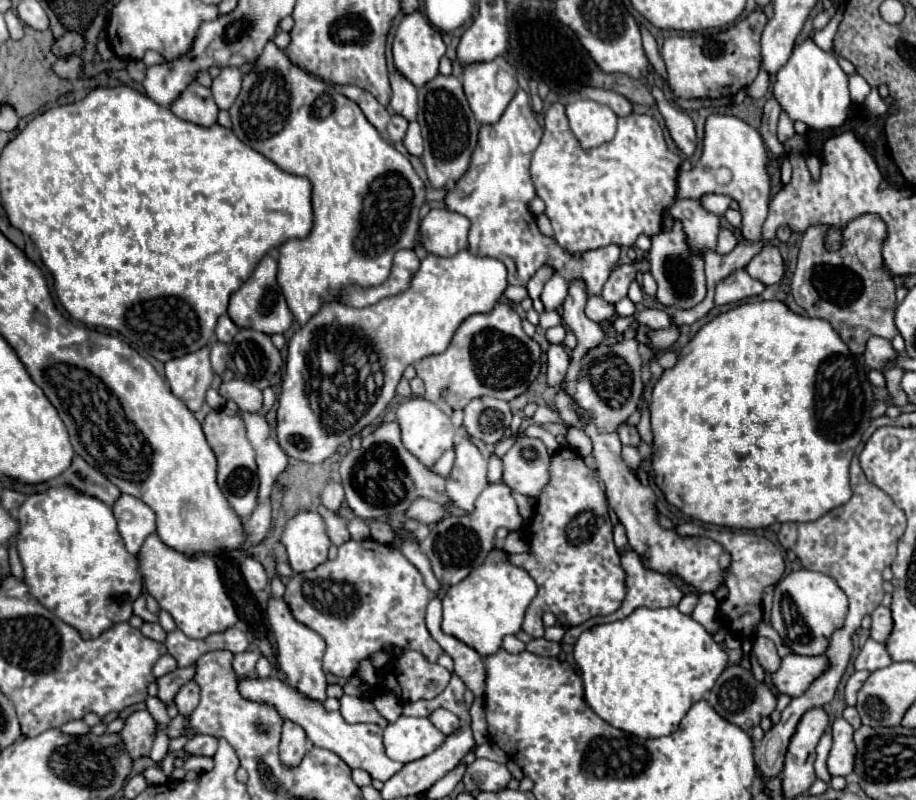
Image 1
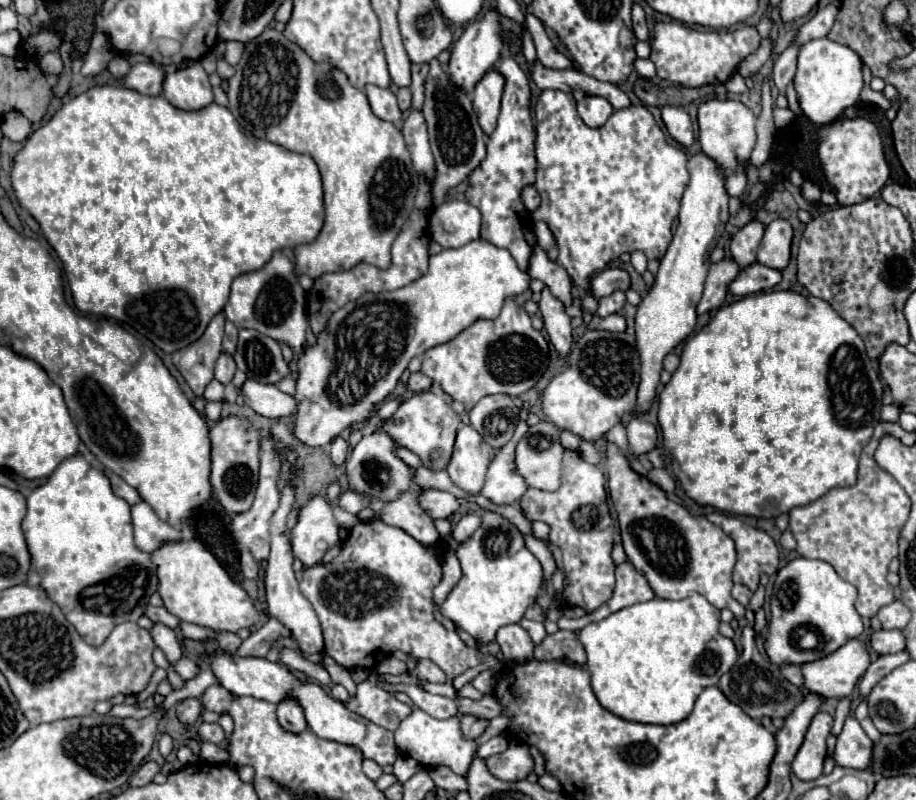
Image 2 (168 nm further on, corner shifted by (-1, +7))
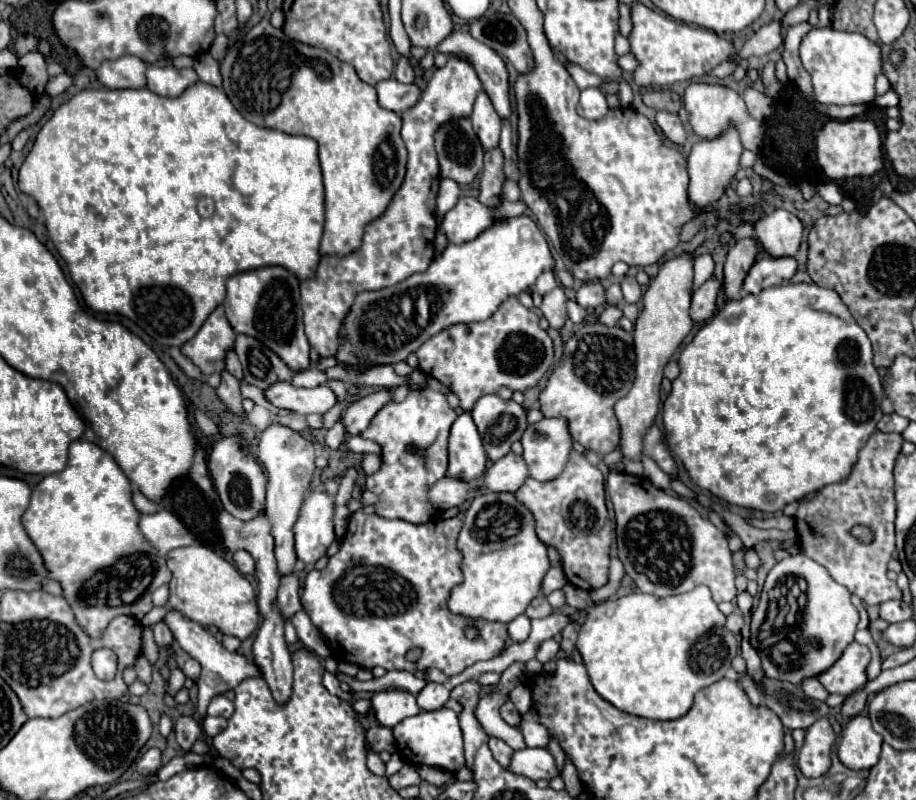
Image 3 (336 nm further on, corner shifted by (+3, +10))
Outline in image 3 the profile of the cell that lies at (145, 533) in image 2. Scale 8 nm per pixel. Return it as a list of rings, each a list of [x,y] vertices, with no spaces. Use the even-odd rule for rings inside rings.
[[[160,509],[156,513],[142,513],[138,527],[146,541],[160,553],[160,557],[164,557],[170,549],[196,543],[180,519],[166,509]]]

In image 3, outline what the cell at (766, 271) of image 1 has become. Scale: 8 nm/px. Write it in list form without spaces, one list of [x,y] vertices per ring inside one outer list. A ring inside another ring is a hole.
[[[774,209],[766,213],[756,221],[754,229],[762,249],[770,257],[792,257],[802,241],[802,223],[786,209]]]

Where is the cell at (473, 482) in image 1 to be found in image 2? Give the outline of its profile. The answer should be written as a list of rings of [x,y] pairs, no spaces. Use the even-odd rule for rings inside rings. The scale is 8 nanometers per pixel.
[[[462,426],[456,434],[454,454],[448,464],[448,476],[470,494],[478,494],[490,464],[490,448],[472,426]]]

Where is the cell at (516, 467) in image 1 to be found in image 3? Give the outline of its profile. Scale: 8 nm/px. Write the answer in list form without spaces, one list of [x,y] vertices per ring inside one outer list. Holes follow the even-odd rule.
[[[544,417],[542,421],[528,425],[522,435],[522,447],[522,459],[526,461],[532,479],[556,479],[562,473],[572,449],[572,437],[566,421]]]

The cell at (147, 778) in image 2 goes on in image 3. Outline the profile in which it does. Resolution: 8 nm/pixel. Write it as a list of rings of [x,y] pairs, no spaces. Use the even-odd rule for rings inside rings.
[[[148,749],[148,751],[140,757],[140,761],[136,763],[136,771],[138,771],[140,775],[156,773],[160,767],[162,767],[162,763],[160,763],[160,751],[158,751],[158,749]]]

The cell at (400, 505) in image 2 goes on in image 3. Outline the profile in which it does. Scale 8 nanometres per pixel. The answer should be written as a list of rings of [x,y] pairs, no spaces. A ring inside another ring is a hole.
[[[430,387],[412,389],[402,403],[390,401],[388,405],[384,405],[374,415],[370,425],[362,431],[362,437],[372,439],[372,441],[382,445],[380,455],[382,455],[384,463],[382,463],[378,473],[366,477],[366,487],[380,497],[378,503],[374,505],[376,513],[380,517],[402,519],[402,521],[408,521],[408,523],[414,523],[414,525],[422,525],[422,523],[428,523],[428,521],[434,519],[436,511],[428,503],[428,491],[438,479],[442,479],[446,475],[446,467],[448,467],[448,449],[446,449],[448,447],[448,433],[450,433],[450,427],[456,421],[456,417],[458,415],[448,405],[446,397],[440,391],[432,391]]]

